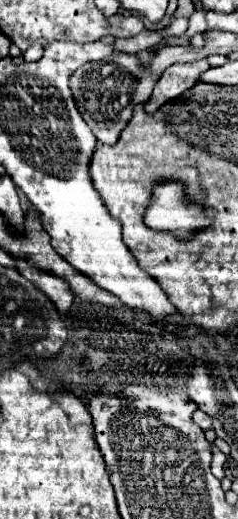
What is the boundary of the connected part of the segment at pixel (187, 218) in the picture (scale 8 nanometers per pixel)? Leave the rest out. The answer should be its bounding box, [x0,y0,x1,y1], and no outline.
[145,183,211,239]

